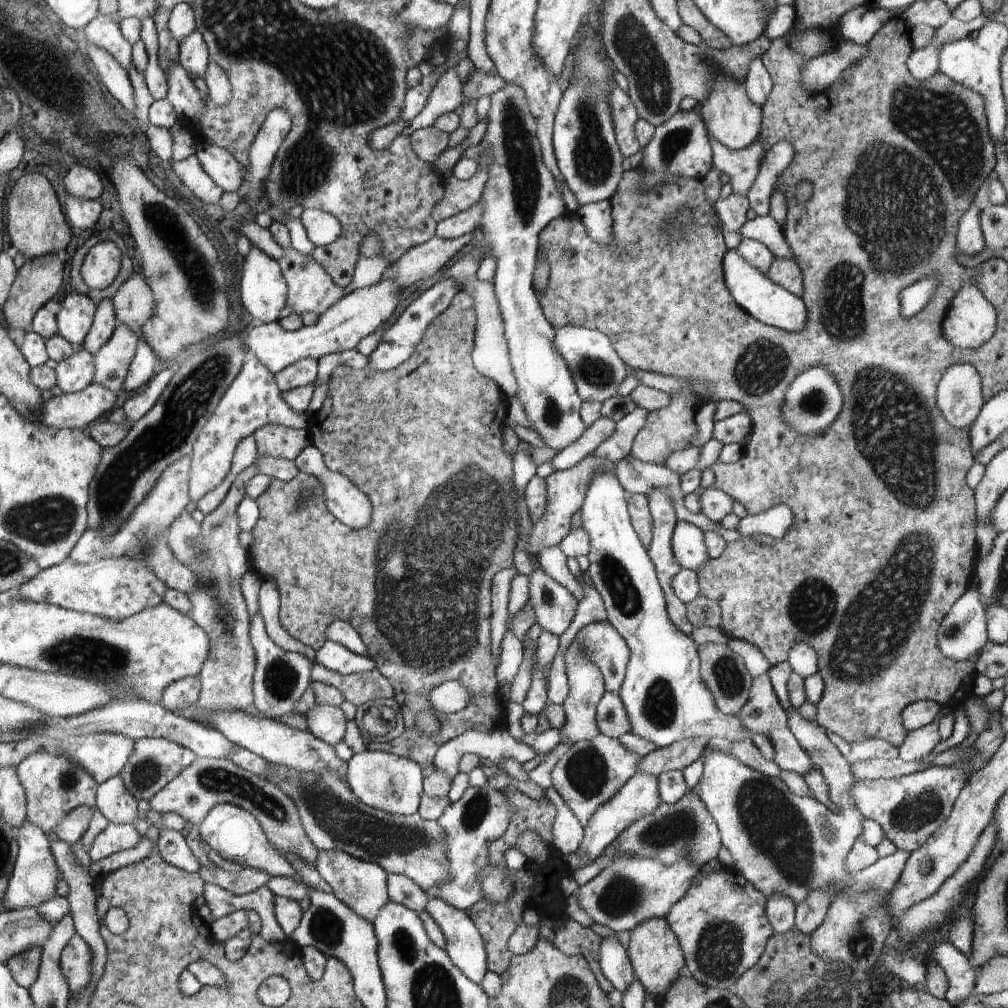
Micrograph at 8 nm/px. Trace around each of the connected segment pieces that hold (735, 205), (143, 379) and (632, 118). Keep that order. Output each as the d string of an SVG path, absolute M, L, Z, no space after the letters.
M731 193L726 198L719 197L715 202L715 213L719 221L723 222L722 235L726 249L736 249L742 241L740 228L744 226L746 212L750 208L747 196Z
M139 340L120 391L128 393L137 391L141 386L146 386L158 374L160 368L162 368L162 362L154 354L154 350L146 342Z
M614 84L614 88L610 90L608 104L610 104L610 114L612 114L620 152L622 152L623 158L630 158L642 149L636 138L635 124L639 119L636 107L631 97L617 84Z

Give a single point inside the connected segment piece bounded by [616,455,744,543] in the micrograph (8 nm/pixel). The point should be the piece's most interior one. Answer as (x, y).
(635, 476)

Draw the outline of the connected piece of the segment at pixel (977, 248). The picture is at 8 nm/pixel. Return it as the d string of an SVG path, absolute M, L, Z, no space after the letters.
M972 205L959 220L955 250L960 250L966 256L976 256L985 247L985 240L980 230L980 212L981 210Z

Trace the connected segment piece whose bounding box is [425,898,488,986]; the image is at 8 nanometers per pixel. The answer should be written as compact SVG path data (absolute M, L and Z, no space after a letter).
M429 898L425 910L430 913L430 916L432 916L436 924L440 926L440 930L444 933L446 939L445 951L454 963L454 966L456 966L466 978L472 980L474 984L481 986L482 978L484 978L486 972L488 972L487 952L480 931L472 922L468 913L465 913L463 910L458 910L458 908L454 908L454 906L450 906L450 904L446 904L446 902L440 900L440 898Z

